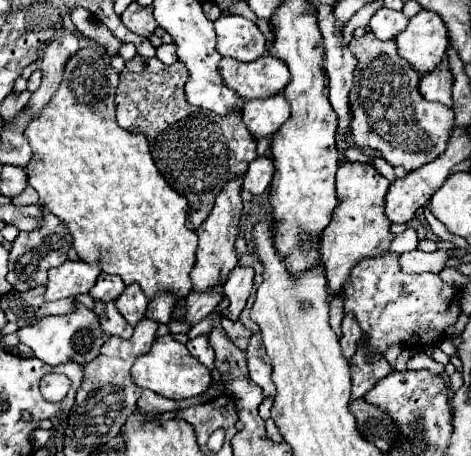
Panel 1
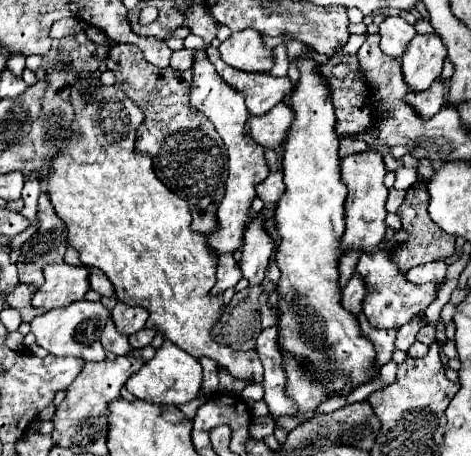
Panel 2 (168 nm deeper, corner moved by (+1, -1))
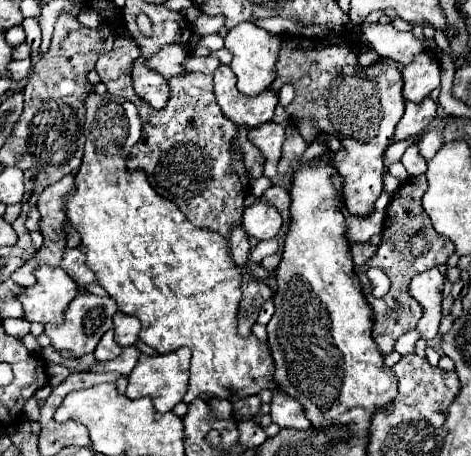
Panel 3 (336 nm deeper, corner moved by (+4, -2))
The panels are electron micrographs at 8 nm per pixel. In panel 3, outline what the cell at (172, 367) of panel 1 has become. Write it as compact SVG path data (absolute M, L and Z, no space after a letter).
M177 348L173 352L167 354L157 354L157 356L147 356L141 354L133 372L129 374L129 386L127 386L127 396L131 400L137 398L151 398L155 410L159 412L169 412L173 410L183 396L187 394L187 386L189 386L189 358L191 358L191 350L189 348Z

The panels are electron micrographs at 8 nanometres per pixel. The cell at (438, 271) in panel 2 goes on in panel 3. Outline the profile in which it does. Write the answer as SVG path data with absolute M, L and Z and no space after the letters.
M429 268L411 278L409 294L421 304L423 318L417 322L417 330L421 338L433 340L441 322L441 290L443 290L443 274L437 268Z

